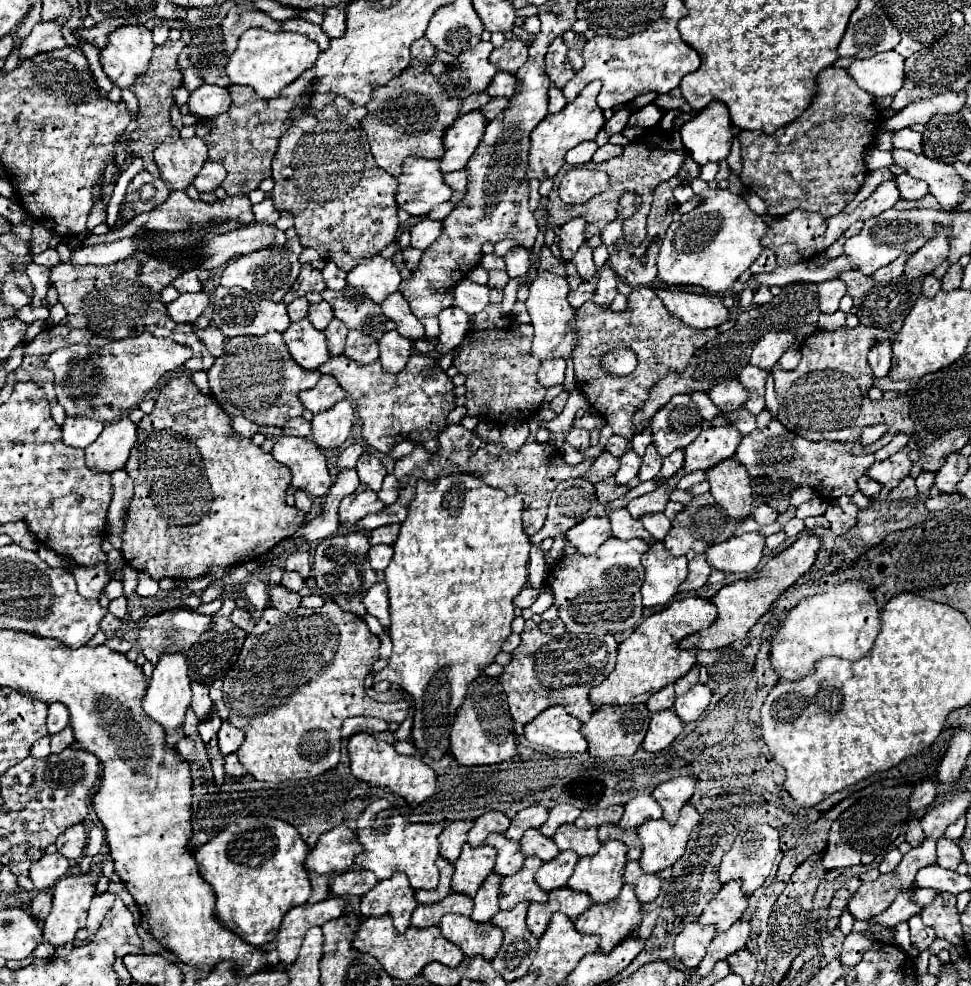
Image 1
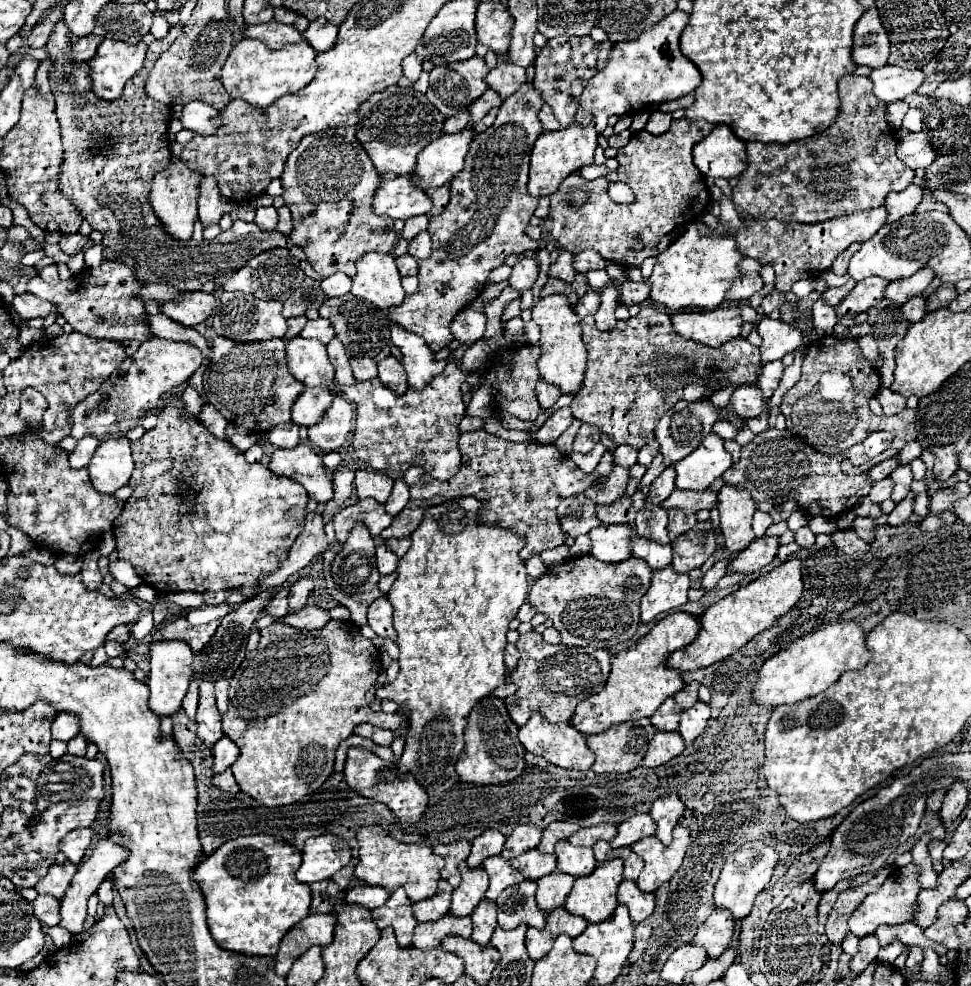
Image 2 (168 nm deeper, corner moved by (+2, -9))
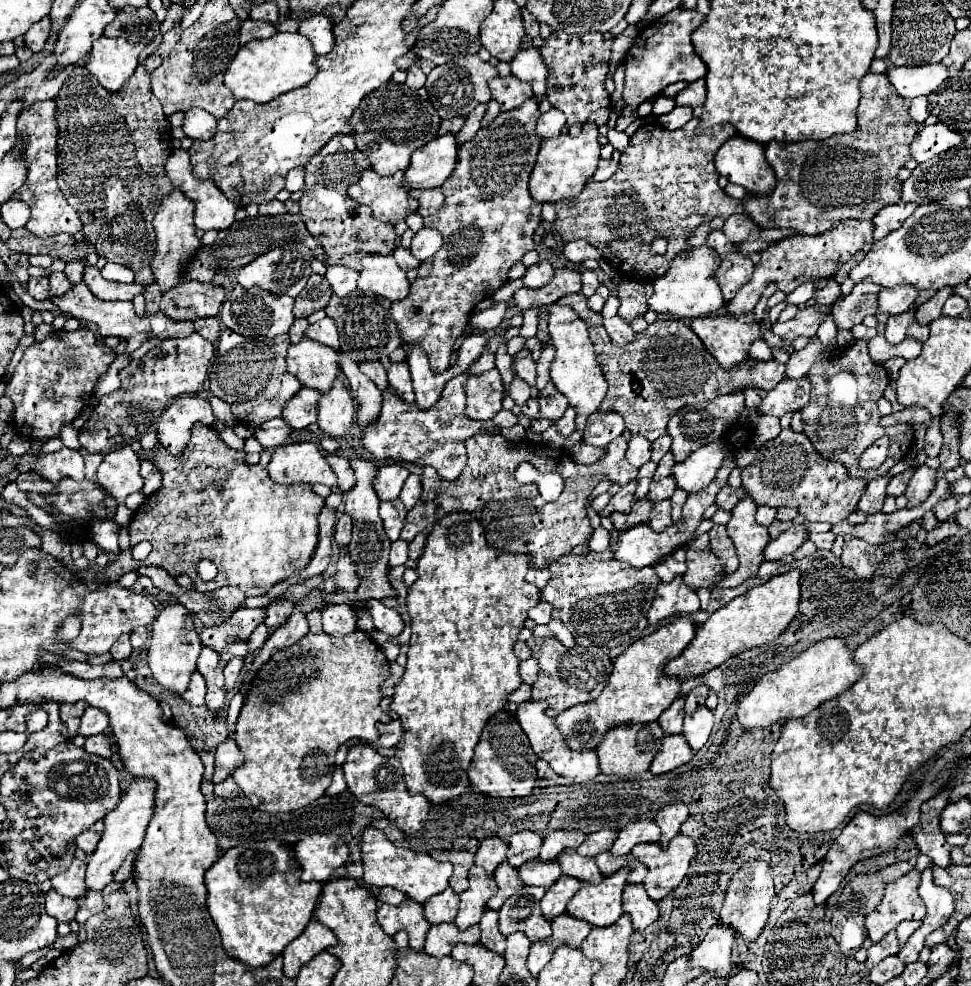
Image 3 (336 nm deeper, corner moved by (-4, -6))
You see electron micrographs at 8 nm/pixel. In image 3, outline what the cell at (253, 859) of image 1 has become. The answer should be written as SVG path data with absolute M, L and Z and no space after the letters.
M276 840L240 844L226 850L206 872L208 912L230 958L252 968L274 960L306 928L316 908L322 884L302 882L302 868L290 846Z

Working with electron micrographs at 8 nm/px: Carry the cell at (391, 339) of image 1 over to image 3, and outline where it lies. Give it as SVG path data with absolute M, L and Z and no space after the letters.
M394 362L388 370L388 382L404 402L414 402L412 378L406 362Z

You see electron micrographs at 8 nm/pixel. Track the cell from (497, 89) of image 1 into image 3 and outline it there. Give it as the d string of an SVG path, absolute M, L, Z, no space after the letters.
M478 104L478 106L468 114L468 118L466 118L462 130L456 134L458 144L464 144L466 140L470 140L470 138L480 130L480 122L482 122L482 118L484 118L486 108L488 108L488 104Z

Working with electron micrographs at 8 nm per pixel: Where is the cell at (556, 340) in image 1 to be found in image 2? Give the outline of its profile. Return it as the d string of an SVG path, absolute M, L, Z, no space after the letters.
M550 295L538 301L538 305L532 309L532 319L542 329L540 337L542 357L538 361L540 377L550 385L560 387L564 395L576 395L584 383L584 371L586 371L586 347L582 343L580 317L574 315L566 295Z

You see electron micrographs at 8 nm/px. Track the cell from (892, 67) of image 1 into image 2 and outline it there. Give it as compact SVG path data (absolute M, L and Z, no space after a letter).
M884 65L872 69L870 79L874 83L874 95L884 103L892 103L918 91L918 87L924 83L924 73L920 69L902 69L894 65Z

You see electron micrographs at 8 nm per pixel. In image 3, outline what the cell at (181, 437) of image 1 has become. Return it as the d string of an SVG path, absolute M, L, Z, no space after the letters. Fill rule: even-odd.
M194 424L190 440L180 456L172 456L162 442L152 450L140 450L140 460L154 464L162 474L162 486L146 496L146 500L134 510L130 520L130 542L136 546L142 540L152 544L148 558L140 560L140 566L164 568L172 578L180 574L190 576L194 588L200 592L212 592L220 586L238 586L248 598L264 596L268 588L292 572L302 570L308 564L318 540L318 514L324 508L324 498L318 496L310 484L278 484L270 480L268 470L260 464L246 464L246 454L228 448L212 426ZM208 558L216 564L218 576L214 580L202 580L198 576L198 562Z

